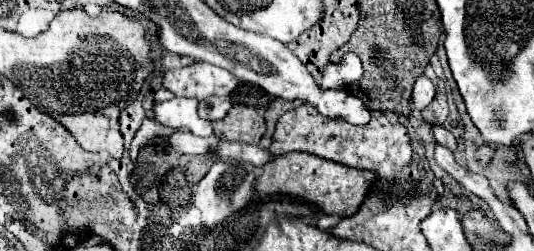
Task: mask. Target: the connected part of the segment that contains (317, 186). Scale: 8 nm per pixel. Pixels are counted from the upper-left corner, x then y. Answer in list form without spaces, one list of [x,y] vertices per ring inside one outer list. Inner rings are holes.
[[[285,153],[281,157],[275,157],[263,167],[261,177],[257,177],[255,181],[255,189],[261,195],[273,195],[273,193],[297,195],[319,205],[327,215],[351,217],[357,213],[357,207],[361,207],[363,199],[367,199],[367,193],[371,193],[375,179],[377,175],[373,171],[351,169],[347,165],[327,161],[309,153]]]

